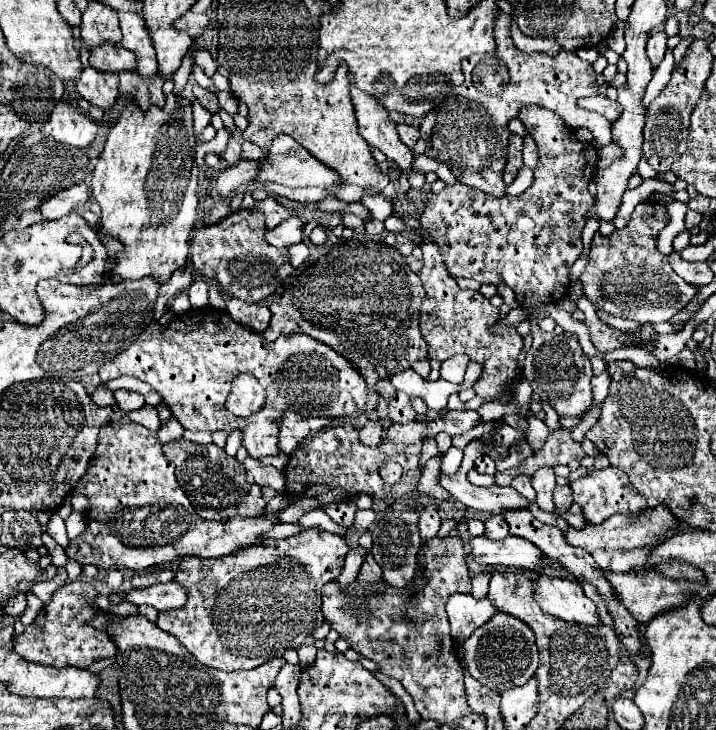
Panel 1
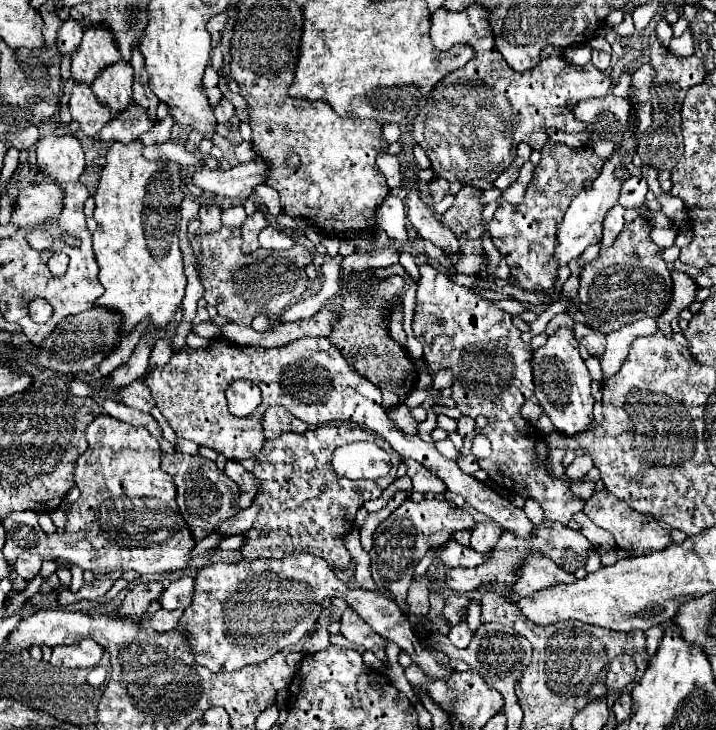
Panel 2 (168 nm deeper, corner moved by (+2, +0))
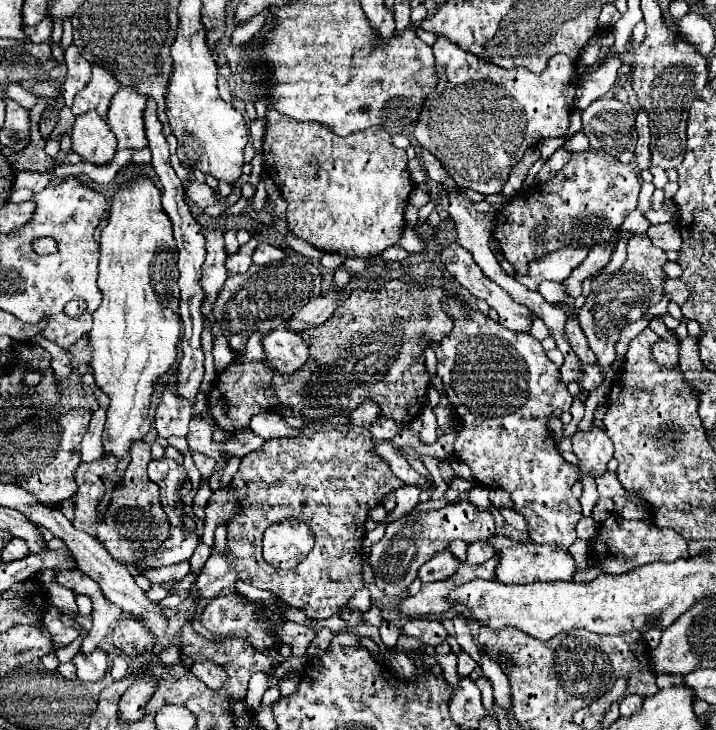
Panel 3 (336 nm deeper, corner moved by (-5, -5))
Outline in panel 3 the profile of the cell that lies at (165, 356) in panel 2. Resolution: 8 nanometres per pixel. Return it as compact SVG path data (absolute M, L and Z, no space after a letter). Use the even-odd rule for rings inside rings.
M164 388L154 416L154 426L158 434L162 438L186 436L190 418L200 415L206 408L206 404L207 397L204 393L198 393L195 402L184 402L184 400L178 400L168 388Z

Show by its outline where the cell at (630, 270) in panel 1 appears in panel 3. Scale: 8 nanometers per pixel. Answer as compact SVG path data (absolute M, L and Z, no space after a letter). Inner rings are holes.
M636 234L628 242L628 256L622 268L614 274L596 274L592 278L592 292L588 294L584 306L578 310L578 322L588 338L590 348L598 356L602 368L608 368L616 358L616 342L626 324L644 318L650 306L656 306L664 296L664 264L668 262L666 252L656 248L646 234Z

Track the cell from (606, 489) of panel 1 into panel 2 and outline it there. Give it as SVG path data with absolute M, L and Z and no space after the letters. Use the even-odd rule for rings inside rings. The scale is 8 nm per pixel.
M607 489L597 491L587 503L583 513L601 529L607 529L609 533L613 533L617 547L629 551L631 555L645 555L645 553L653 553L653 551L663 551L665 547L669 547L673 543L671 533L665 533L665 529L659 525L659 521L653 521L653 517L643 517L641 513L633 511L629 505L625 505L625 501L619 501L617 497L613 497Z

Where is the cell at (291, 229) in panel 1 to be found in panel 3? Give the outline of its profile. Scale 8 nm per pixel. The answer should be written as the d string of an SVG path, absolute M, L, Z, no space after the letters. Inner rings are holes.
M258 244L258 248L254 250L254 262L256 264L270 264L270 262L276 262L276 260L282 260L286 256L286 252L278 246L272 246L272 244Z

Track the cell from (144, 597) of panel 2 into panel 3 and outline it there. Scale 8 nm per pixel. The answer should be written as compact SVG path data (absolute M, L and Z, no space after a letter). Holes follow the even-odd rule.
M124 616L112 630L112 644L128 656L142 654L146 648L154 646L152 632L140 622L140 618Z

